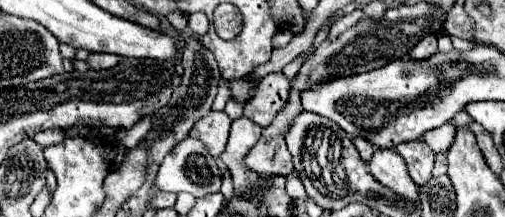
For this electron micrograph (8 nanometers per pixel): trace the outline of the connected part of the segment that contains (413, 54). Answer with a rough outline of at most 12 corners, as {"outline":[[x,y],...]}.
{"outline":[[426,35],[410,59],[420,61],[436,53],[436,37]]}

